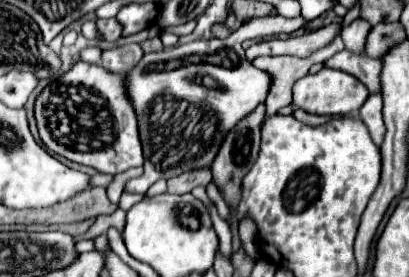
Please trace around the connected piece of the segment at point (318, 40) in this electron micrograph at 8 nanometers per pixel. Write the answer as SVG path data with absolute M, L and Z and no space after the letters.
M326 25L318 31L304 33L298 37L286 37L286 39L264 39L260 43L254 43L246 49L246 59L252 63L260 55L294 55L294 57L308 57L316 49L324 47L324 43L330 43L334 35L340 33L340 25Z

